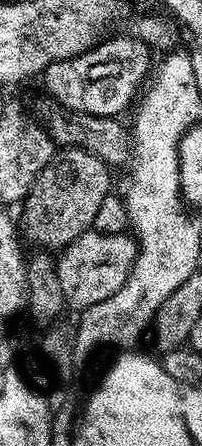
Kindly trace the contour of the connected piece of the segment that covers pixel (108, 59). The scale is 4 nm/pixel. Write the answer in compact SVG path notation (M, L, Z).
M130 36L106 37L92 50L83 51L71 59L51 63L44 70L43 79L46 88L49 89L48 97L74 114L94 114L108 118L124 115L124 110L132 104L133 97L135 102L150 73L149 55L151 49L148 44L138 39Z

